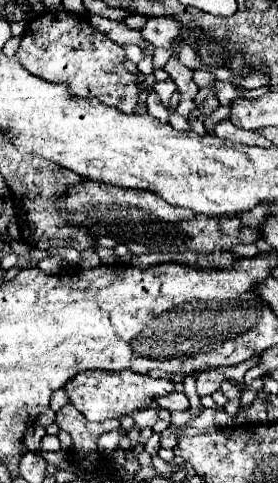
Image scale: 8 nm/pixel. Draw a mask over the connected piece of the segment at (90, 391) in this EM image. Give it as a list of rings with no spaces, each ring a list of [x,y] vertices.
[[[85,370],[77,374],[65,384],[65,392],[73,406],[91,422],[103,422],[111,418],[131,416],[139,408],[147,408],[159,396],[173,392],[173,380],[169,378],[151,378],[147,374],[137,374],[131,370],[123,372],[101,372],[101,370]]]

